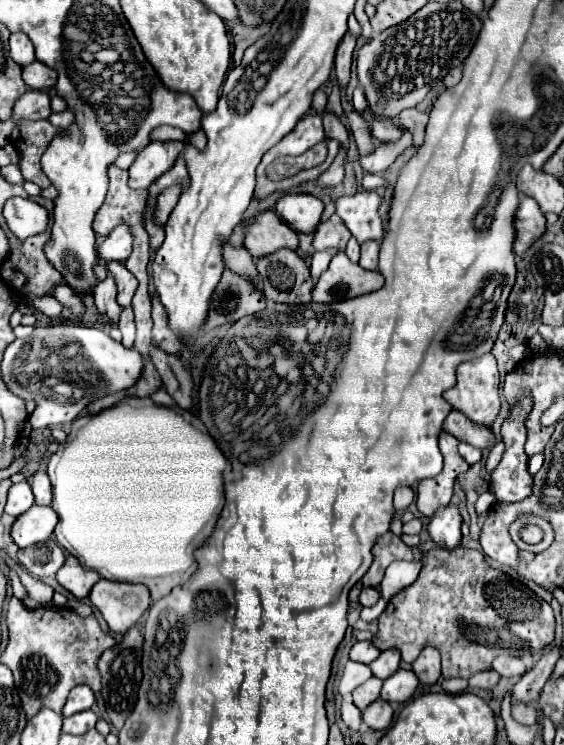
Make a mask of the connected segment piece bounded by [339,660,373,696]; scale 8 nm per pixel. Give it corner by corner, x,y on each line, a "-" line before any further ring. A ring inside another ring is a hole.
347,662
345,664
345,670
343,670
343,678
339,682
339,694
345,696
349,692
353,692
357,686
361,686
365,680
369,680
373,674
371,674
371,668
367,664
359,664
359,662

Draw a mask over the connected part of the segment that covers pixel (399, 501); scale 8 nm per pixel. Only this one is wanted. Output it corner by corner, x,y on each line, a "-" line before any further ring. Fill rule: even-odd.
403,486
403,488
397,488
395,490
395,510
407,510
409,504
413,502
413,490

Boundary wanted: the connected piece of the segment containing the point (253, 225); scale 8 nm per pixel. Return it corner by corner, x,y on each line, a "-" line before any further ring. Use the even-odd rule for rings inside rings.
265,210
255,214
255,218
243,228
243,244
257,260
281,248
297,250
297,232
293,232
273,210

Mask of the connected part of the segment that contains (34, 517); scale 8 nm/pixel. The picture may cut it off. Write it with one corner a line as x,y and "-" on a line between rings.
31,506
25,514
21,514
13,528
11,538
19,548
47,542
57,526
57,514
51,506

